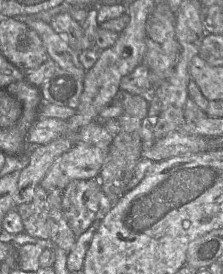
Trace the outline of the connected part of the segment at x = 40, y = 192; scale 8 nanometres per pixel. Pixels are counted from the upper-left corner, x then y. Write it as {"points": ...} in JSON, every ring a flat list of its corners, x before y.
{"points":[[40,185,29,203,21,204,16,209,21,217,24,232,37,239,50,239,48,192]]}

